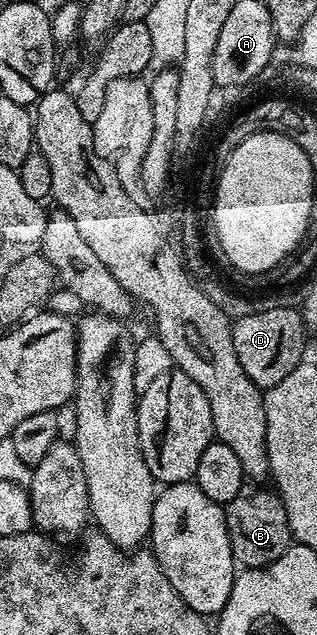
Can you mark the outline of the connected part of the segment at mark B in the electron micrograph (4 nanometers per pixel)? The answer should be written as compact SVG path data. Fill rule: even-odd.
M246 485L238 497L224 507L232 560L240 569L270 565L282 557L282 553L286 553L286 549L294 542L284 502L275 490L263 491L260 487L263 486Z

